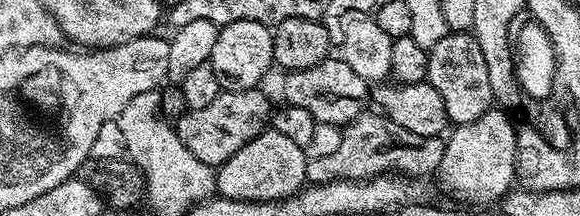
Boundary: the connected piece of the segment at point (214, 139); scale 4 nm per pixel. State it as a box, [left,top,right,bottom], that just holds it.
[174,89,270,168]

